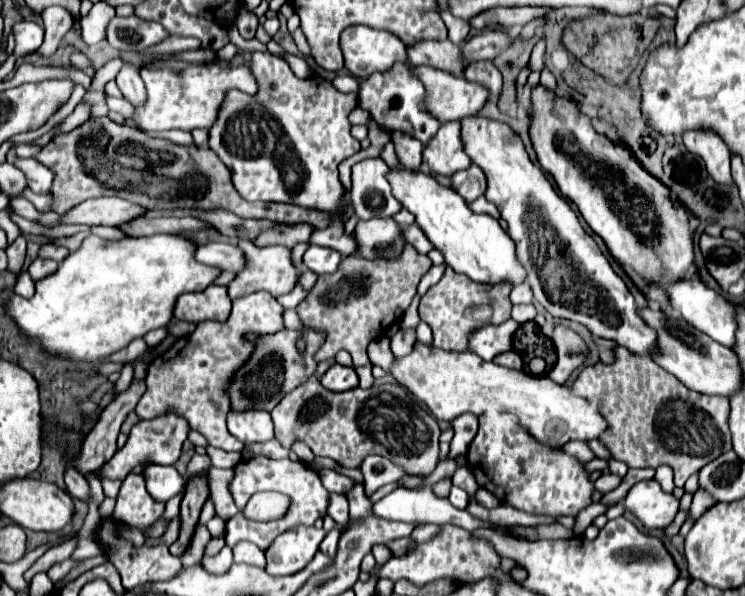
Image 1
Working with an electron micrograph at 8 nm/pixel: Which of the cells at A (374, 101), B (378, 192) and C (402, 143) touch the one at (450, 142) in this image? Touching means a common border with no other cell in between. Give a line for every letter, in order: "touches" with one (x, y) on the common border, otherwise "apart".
A: touches (434, 135)
B: apart
C: touches (421, 155)

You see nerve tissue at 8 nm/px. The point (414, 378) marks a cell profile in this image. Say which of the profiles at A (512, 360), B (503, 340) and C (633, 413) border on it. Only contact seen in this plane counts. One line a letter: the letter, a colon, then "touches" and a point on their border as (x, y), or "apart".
A: touches (506, 367)
B: touches (479, 356)
C: touches (595, 408)

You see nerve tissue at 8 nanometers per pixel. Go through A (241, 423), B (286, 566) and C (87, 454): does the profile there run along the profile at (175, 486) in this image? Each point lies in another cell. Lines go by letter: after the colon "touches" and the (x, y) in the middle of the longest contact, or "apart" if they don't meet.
A: apart
B: apart
C: apart

